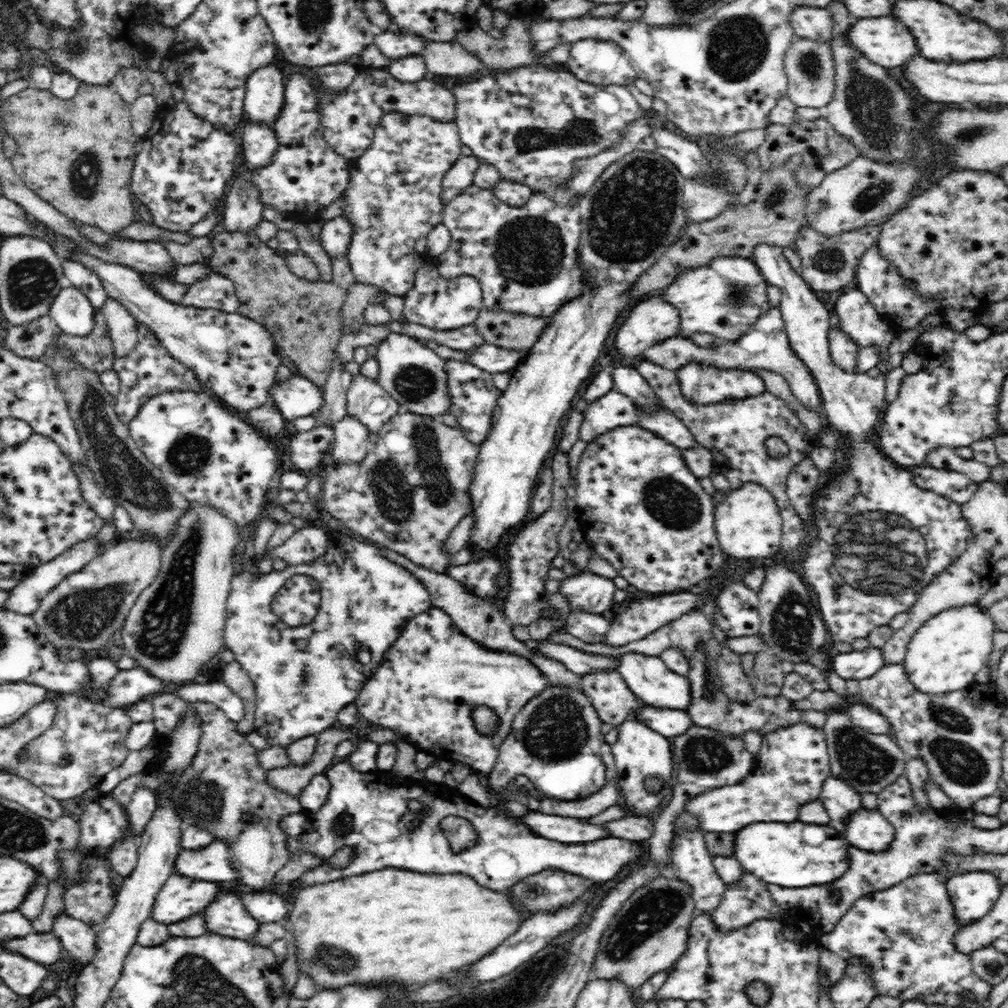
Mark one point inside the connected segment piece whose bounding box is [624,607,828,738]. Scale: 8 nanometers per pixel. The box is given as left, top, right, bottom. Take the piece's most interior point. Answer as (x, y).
(710, 707)

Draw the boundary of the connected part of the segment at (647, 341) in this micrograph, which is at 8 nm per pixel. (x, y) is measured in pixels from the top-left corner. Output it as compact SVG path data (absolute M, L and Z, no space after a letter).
M661 298L642 300L630 314L630 320L620 326L614 346L620 358L638 356L664 339L679 336L677 309Z

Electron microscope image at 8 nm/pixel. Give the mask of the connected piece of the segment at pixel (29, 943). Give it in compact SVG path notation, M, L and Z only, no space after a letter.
M32 932L22 938L1 941L1 945L10 952L21 954L40 964L54 964L61 960L61 942L53 932Z

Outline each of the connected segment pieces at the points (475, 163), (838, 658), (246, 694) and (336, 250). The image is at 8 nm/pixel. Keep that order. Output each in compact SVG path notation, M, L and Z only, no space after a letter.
M463 156L456 160L451 170L446 172L441 182L441 199L448 204L458 193L473 184L474 172L478 170L480 160L477 156Z
M873 647L863 651L834 654L830 660L832 672L845 681L870 678L882 666L884 662L881 650Z
M238 662L228 663L223 668L222 681L234 691L244 703L244 718L238 721L236 729L247 734L255 729L255 709L256 709L256 693L255 684L248 676L248 673L241 668Z
M344 216L333 218L323 223L320 243L329 257L344 256L351 241L351 222Z

